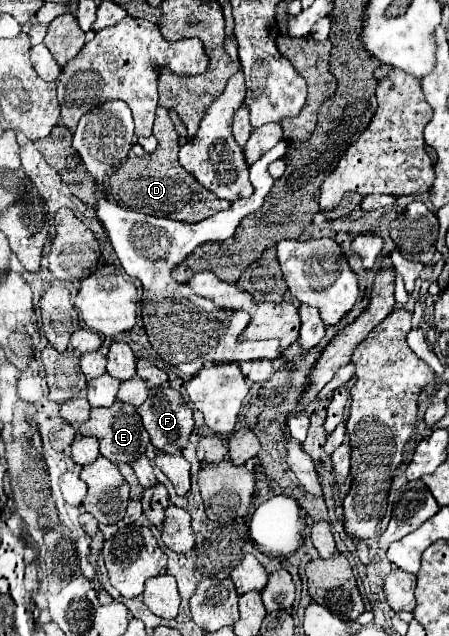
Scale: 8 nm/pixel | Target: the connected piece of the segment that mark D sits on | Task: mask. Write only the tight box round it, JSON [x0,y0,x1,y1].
[109,107,231,223]

